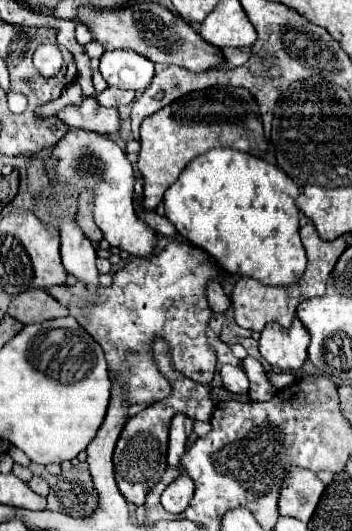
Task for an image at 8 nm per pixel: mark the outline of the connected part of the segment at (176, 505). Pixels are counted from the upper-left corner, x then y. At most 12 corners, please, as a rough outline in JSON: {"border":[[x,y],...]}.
{"border":[[181,475],[162,493],[166,511],[179,514],[194,494],[193,481]]}

